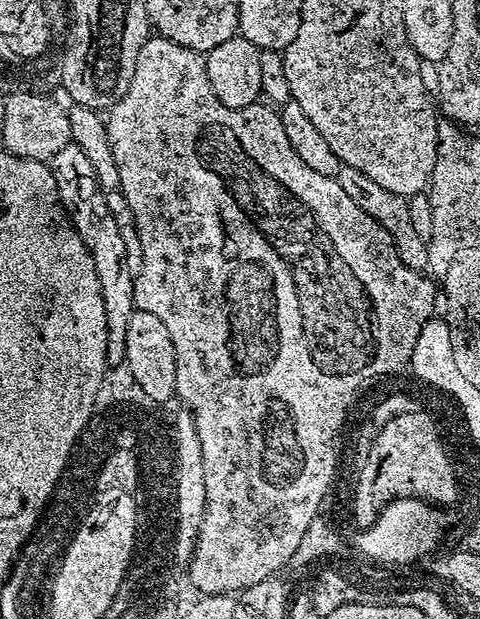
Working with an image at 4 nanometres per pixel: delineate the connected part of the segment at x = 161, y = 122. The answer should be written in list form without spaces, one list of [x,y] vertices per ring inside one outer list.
[[[150,37],[146,40],[137,54],[127,91],[108,108],[105,128],[111,141],[115,165],[119,165],[119,189],[123,197],[127,197],[127,205],[133,214],[133,226],[137,228],[141,242],[141,268],[133,275],[134,308],[155,313],[155,317],[167,325],[167,333],[171,333],[171,345],[175,345],[175,395],[178,400],[181,398],[185,402],[182,403],[184,410],[193,416],[201,457],[211,457],[217,461],[221,459],[223,471],[233,473],[233,487],[239,491],[241,517],[249,519],[253,529],[257,525],[257,553],[241,555],[235,551],[237,559],[245,557],[247,561],[229,559],[229,593],[240,593],[255,585],[255,581],[275,575],[279,565],[289,564],[291,553],[314,526],[313,518],[333,478],[339,475],[339,470],[333,465],[332,439],[337,435],[350,392],[363,378],[393,377],[396,371],[404,372],[408,368],[406,356],[409,355],[410,344],[425,315],[435,313],[439,303],[439,287],[428,274],[411,269],[399,261],[399,253],[395,253],[395,245],[387,229],[383,229],[375,217],[363,213],[363,209],[359,209],[359,205],[347,197],[337,178],[315,173],[315,169],[310,169],[295,154],[295,149],[291,149],[291,141],[287,141],[280,114],[272,106],[261,101],[243,109],[231,109],[223,105],[223,101],[215,97],[211,81],[207,81],[205,56],[200,51],[192,51],[170,39]]]

